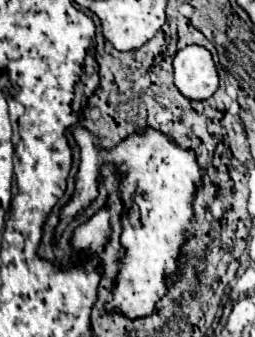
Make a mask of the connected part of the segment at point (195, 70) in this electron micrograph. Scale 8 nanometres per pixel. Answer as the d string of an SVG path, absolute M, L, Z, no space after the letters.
M186 46L174 56L174 86L188 100L208 100L218 88L218 74L210 52Z

